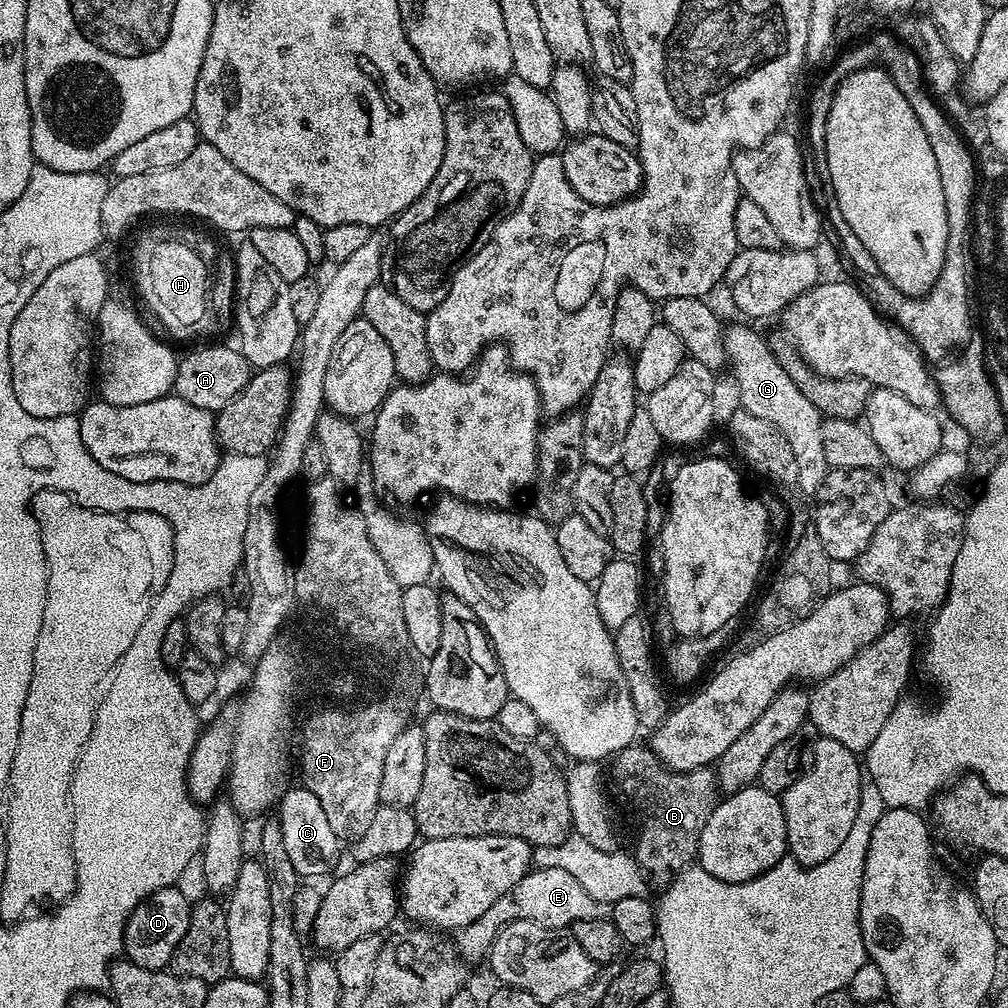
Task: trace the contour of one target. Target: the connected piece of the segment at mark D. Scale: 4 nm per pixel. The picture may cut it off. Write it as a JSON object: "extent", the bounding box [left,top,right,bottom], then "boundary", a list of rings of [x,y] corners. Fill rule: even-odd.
{"extent":[123,886,192,970],"boundary":[[[176,886],[159,888],[132,911],[124,927],[123,955],[146,970],[167,969],[178,942],[182,942],[182,934],[186,934],[186,926],[190,926],[192,904],[178,889]]]}

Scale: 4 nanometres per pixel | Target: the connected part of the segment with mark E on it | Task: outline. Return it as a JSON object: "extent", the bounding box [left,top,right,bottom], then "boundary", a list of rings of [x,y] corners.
{"extent":[454,867,602,961],"boundary":[[[533,867],[532,871],[522,878],[522,882],[513,886],[505,896],[500,896],[498,902],[494,902],[494,906],[490,906],[486,914],[482,914],[482,918],[455,933],[454,947],[465,961],[483,961],[492,948],[492,943],[496,941],[497,934],[513,922],[541,920],[545,929],[567,929],[577,920],[595,920],[601,912],[602,905],[590,898],[590,894],[586,894],[586,889],[578,883],[578,878],[566,874],[566,870]]]}

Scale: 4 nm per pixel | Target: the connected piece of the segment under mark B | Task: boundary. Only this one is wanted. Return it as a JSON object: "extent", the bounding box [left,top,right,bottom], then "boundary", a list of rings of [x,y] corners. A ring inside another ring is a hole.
{"extent":[611,746,718,882],"boundary":[[[629,746],[616,753],[611,761],[612,776],[640,815],[640,833],[634,847],[636,863],[649,877],[668,882],[697,859],[700,830],[718,803],[718,777],[711,767],[673,772],[655,756],[651,747],[636,747]]]}

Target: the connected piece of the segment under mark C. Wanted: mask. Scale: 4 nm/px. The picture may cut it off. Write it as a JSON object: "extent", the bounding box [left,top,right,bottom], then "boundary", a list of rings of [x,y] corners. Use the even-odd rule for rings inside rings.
{"extent":[278,786,342,878],"boundary":[[[303,786],[289,787],[280,797],[278,819],[282,826],[282,838],[286,845],[286,855],[301,878],[324,876],[340,860],[342,841],[334,834],[330,821],[318,802],[318,797],[310,794]],[[280,812],[280,813],[279,813]]]}

